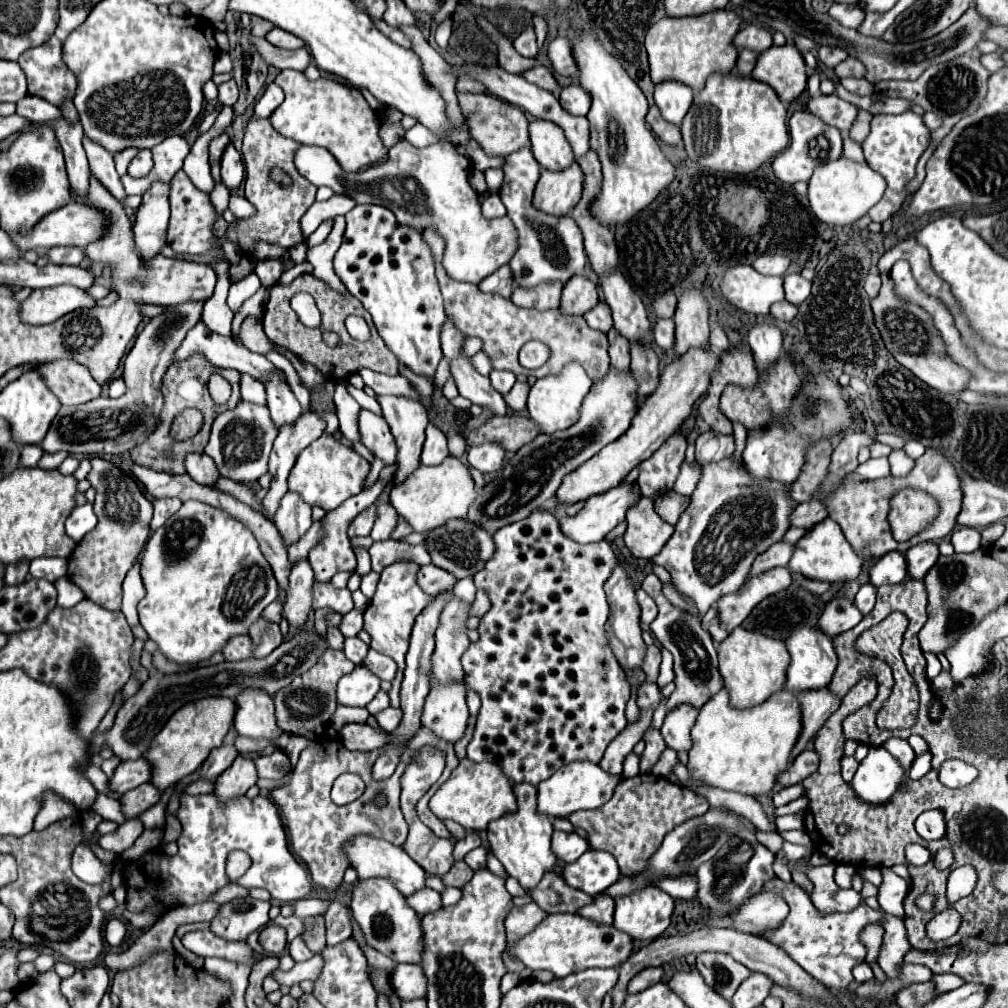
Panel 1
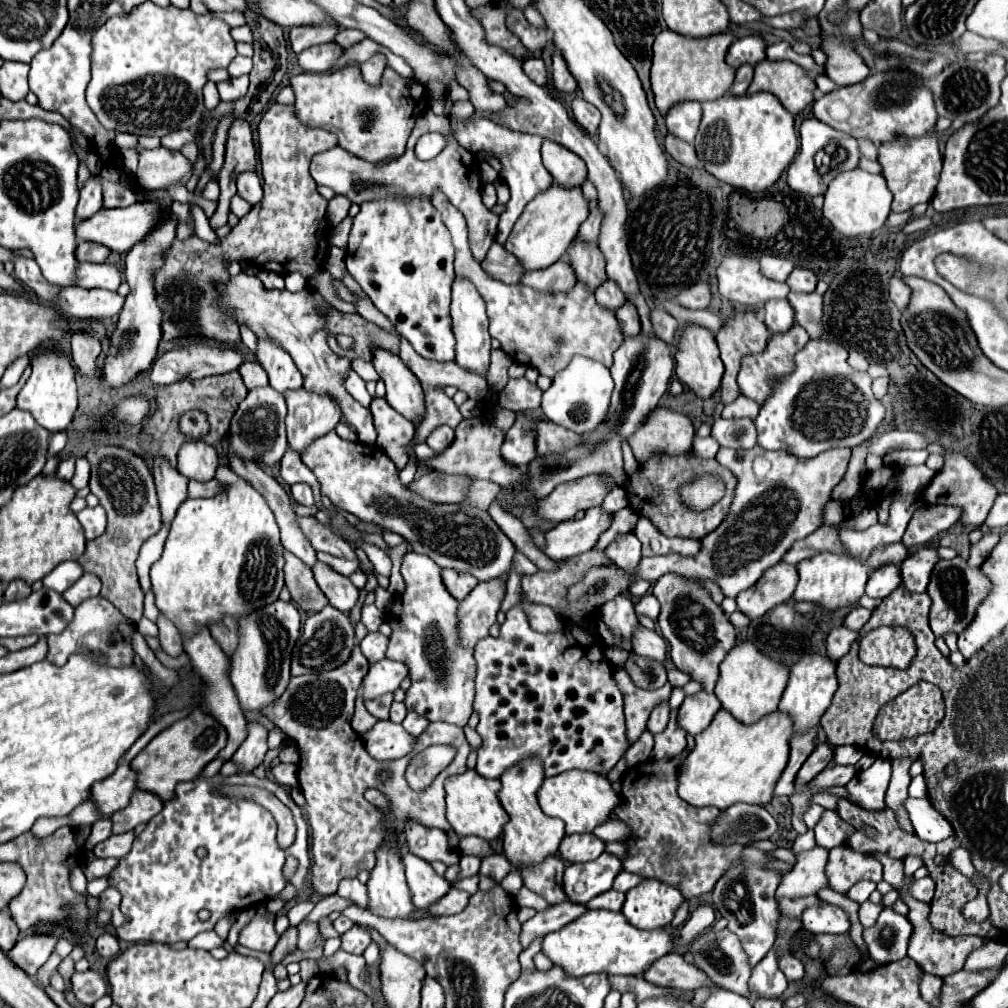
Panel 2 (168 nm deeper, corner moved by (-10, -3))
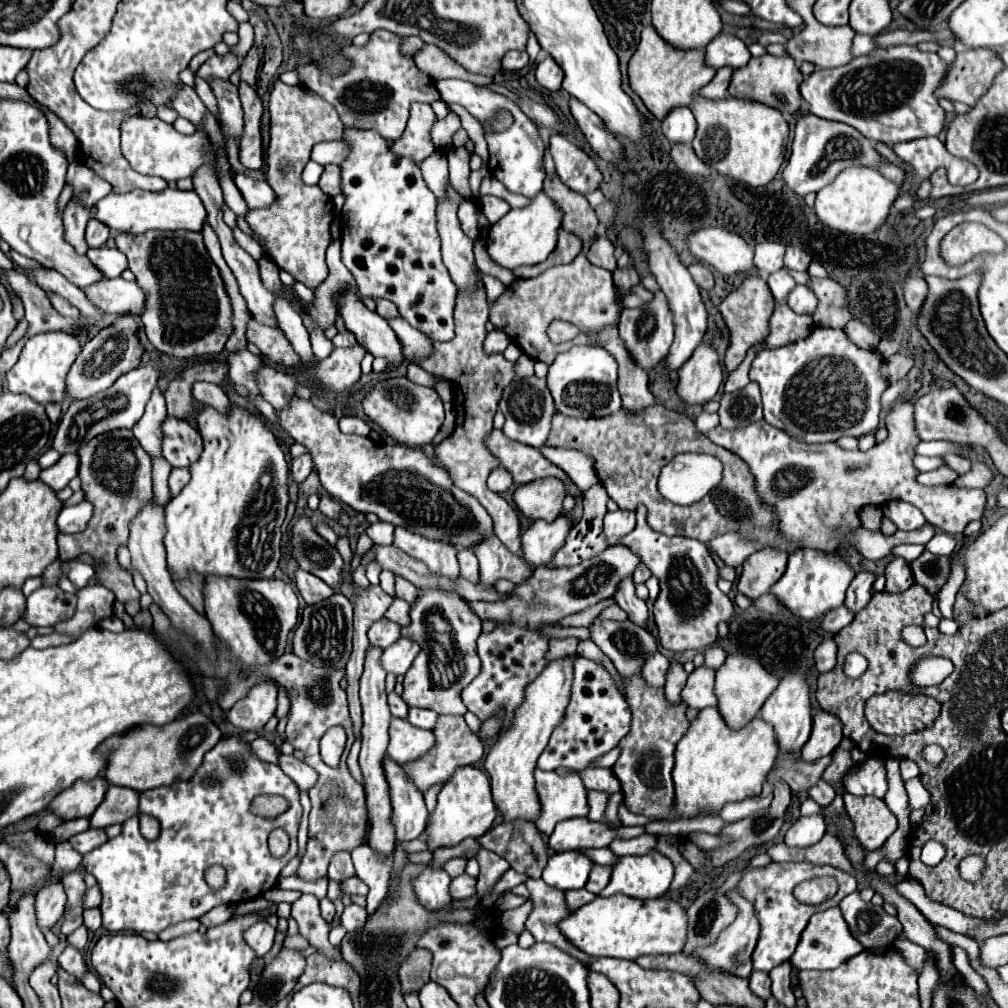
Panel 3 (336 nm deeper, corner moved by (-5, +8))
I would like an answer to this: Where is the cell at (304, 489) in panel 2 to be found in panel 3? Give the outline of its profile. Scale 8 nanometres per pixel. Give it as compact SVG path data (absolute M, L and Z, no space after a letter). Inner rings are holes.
M303 455L299 459L291 461L291 477L295 483L303 483L311 473L311 457Z

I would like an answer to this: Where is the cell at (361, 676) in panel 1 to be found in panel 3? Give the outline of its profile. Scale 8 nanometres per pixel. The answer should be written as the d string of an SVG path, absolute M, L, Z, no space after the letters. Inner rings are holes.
M401 637L391 647L383 649L381 667L393 675L405 675L417 653L419 653L419 645L415 645L415 641L407 637Z

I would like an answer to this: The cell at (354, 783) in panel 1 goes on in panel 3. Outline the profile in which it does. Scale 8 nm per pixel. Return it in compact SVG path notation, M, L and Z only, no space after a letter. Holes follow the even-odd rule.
M373 645L367 649L365 671L361 675L359 699L361 699L361 707L363 707L363 729L361 729L359 767L363 773L366 806L369 825L371 825L368 845L381 859L385 859L385 857L393 855L393 851L397 847L397 835L395 835L395 825L391 819L393 807L391 807L391 797L389 797L389 785L387 785L385 771L383 771L383 757L385 757L385 747L387 747L387 725L389 725L391 713L387 709L387 693L385 693L385 675L387 673L383 673L383 669L379 669L379 653L381 653L381 649L375 649Z

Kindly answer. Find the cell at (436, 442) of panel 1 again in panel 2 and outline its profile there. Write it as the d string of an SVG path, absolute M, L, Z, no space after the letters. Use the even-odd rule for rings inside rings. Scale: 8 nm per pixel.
M440 426L440 428L434 428L434 430L428 434L426 444L428 444L430 448L434 448L436 452L442 452L442 450L446 450L446 448L450 446L452 438L454 438L454 430L448 428L448 426Z

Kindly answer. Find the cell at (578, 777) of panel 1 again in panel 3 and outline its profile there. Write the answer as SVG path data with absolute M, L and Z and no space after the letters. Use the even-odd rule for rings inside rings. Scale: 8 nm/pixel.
M535 769L535 787L541 797L541 817L535 825L545 837L553 833L559 821L587 817L587 787L579 773L559 775L557 771Z

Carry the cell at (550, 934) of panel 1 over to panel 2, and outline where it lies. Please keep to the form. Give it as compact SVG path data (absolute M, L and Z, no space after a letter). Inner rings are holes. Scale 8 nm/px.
M588 910L584 916L566 924L564 928L550 932L544 938L542 952L572 976L584 976L592 972L604 974L642 974L654 960L674 952L674 938L664 928L640 930L624 920L622 912Z

